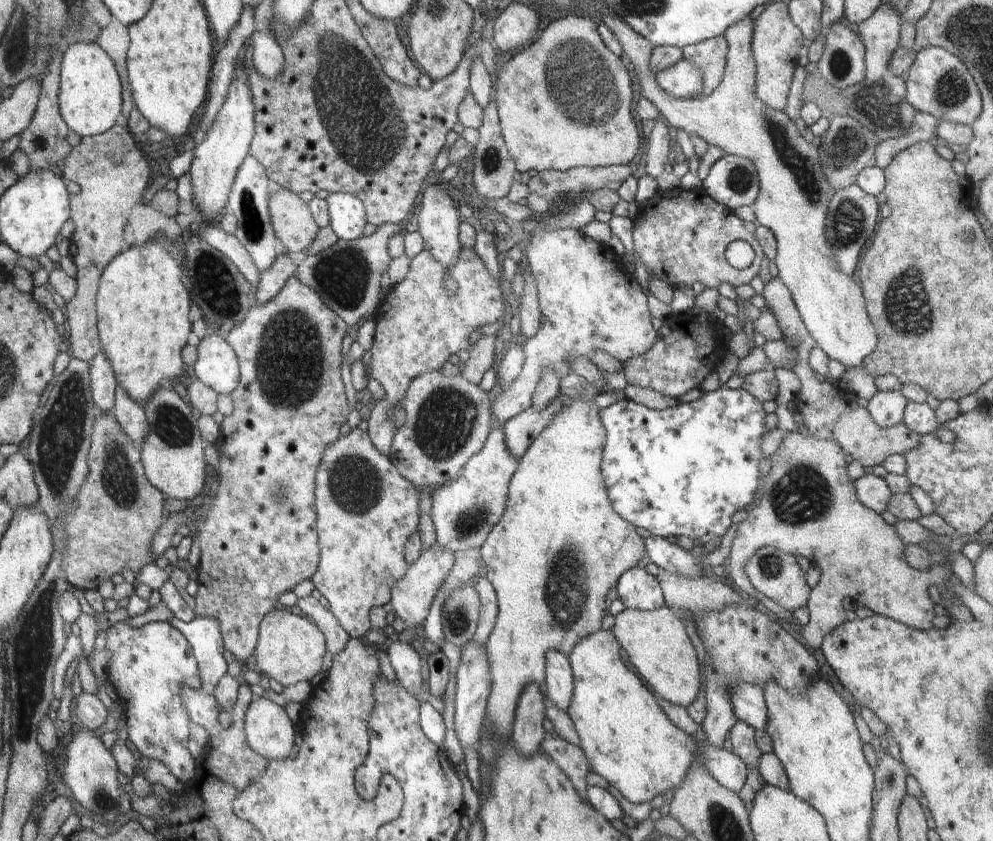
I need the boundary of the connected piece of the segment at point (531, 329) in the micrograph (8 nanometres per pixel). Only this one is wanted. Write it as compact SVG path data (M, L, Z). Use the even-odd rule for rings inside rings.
M526 262L522 267L522 274L524 274L524 296L520 302L520 332L524 340L528 340L535 336L540 329L541 323L539 322L541 313L538 301L538 288L534 281L534 276L530 272Z

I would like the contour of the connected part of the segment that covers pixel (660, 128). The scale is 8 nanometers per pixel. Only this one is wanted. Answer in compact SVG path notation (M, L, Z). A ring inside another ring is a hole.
M661 121L654 125L646 148L646 174L657 179L665 172L664 166L672 161L673 138L668 126Z

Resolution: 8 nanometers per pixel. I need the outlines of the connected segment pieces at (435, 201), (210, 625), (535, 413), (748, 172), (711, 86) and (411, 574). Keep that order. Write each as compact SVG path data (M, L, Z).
M428 183L424 185L422 191L422 202L416 208L418 214L418 224L420 225L419 234L424 240L424 251L430 252L436 262L440 262L442 266L448 268L454 262L458 262L458 254L462 250L459 240L459 212L452 202L452 199L443 188L439 186L430 186Z
M172 617L170 623L188 640L192 653L200 670L201 690L213 697L216 684L227 674L224 659L224 642L218 620L208 617L196 617L192 622L182 622Z
M559 393L544 410L530 408L504 424L506 446L508 446L510 454L514 454L514 458L522 459L530 444L542 434L542 430L545 430L546 426L550 426L552 418L566 408L563 398L564 396Z
M725 154L702 181L709 199L734 212L742 206L751 207L760 190L758 170L754 160L746 156Z
M724 36L684 47L684 58L702 72L702 92L697 98L706 98L718 88L725 70L726 41Z
M430 546L428 550L424 550L407 570L406 574L394 582L391 591L391 604L394 609L395 616L399 617L402 622L406 622L406 626L414 628L426 621L429 610L431 608L438 590L444 586L444 582L450 576L450 570L454 568L454 552L448 550L448 546Z

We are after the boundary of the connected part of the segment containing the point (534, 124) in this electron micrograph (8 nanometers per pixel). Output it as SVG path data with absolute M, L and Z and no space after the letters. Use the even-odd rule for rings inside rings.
M570 13L568 16L558 18L558 20L550 20L541 29L537 40L532 46L524 48L518 54L514 54L500 70L498 70L498 78L496 78L496 86L493 89L493 100L496 104L496 110L499 118L499 124L502 130L502 138L506 144L506 148L512 160L514 160L515 168L520 173L529 171L561 171L571 170L573 167L592 167L606 168L610 166L629 165L636 156L638 148L640 148L640 140L643 142L642 132L637 128L634 118L632 118L632 88L631 78L627 68L623 64L621 58L616 54L612 54L606 44L602 42L597 30L597 24L592 22L590 18L582 13Z

